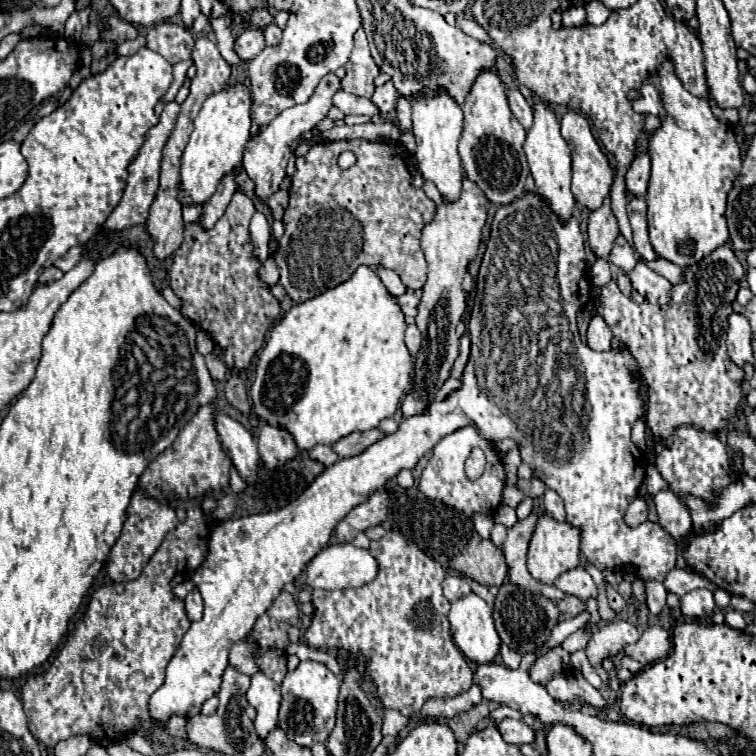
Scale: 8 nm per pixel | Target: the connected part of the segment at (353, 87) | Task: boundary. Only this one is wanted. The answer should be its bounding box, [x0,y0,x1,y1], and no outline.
[342,29,380,97]

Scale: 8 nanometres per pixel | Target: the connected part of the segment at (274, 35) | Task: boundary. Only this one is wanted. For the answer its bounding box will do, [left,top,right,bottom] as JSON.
[264,23,282,47]

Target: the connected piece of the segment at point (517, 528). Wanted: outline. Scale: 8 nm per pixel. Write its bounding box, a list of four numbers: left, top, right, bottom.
[504,511,566,599]

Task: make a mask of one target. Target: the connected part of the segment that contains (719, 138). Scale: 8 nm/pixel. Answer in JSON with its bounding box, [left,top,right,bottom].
[634,61,740,267]

